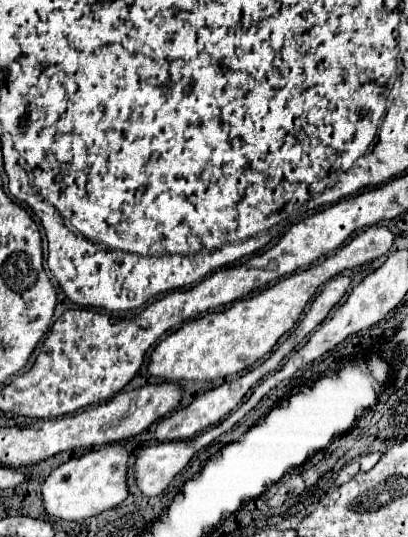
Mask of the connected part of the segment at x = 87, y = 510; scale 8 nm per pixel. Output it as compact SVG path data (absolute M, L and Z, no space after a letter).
M105 445L59 465L41 489L45 513L63 521L81 521L117 507L127 499L127 459L129 453L123 447Z

